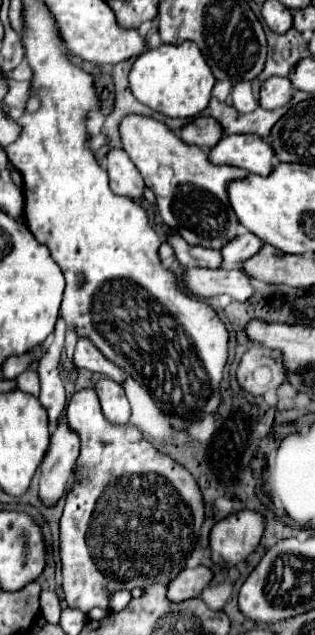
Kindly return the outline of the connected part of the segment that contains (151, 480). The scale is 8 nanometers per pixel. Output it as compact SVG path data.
M81 389L75 391L75 395L69 401L67 407L67 419L73 431L77 431L79 439L81 439L81 455L77 459L77 483L73 485L71 493L67 495L67 503L61 515L61 563L63 563L63 591L65 591L65 601L71 609L79 609L83 613L89 613L93 607L101 607L107 609L107 601L109 601L109 593L117 591L117 589L135 589L135 587L143 587L143 585L151 585L151 583L167 583L171 581L183 567L185 567L185 559L191 555L191 551L195 549L197 543L197 535L199 529L203 525L203 495L199 491L197 481L193 479L193 475L181 467L177 461L173 461L171 457L163 455L161 451L157 451L151 443L147 443L143 439L143 435L139 433L139 429L131 423L127 425L113 425L109 423L99 407L99 399L95 395L95 389Z

